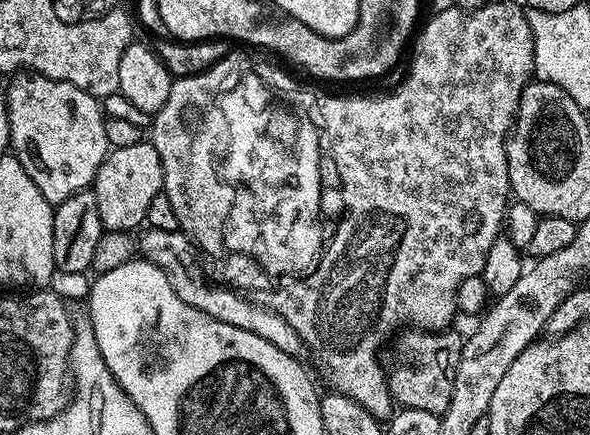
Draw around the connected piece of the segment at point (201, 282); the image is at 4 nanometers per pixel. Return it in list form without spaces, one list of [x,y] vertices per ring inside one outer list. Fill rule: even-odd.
[[[148,227],[145,232],[145,235],[139,236],[138,239],[139,254],[166,273],[174,293],[178,293],[178,297],[182,297],[186,305],[214,317],[214,321],[222,321],[222,325],[234,325],[238,329],[246,329],[246,333],[258,333],[258,337],[270,341],[270,345],[278,345],[282,353],[293,357],[303,356],[303,351],[306,351],[304,338],[291,327],[286,317],[279,315],[273,307],[223,282],[208,283],[207,277],[204,276],[204,267],[200,264],[201,256],[198,254],[198,248],[183,231],[167,231]]]

